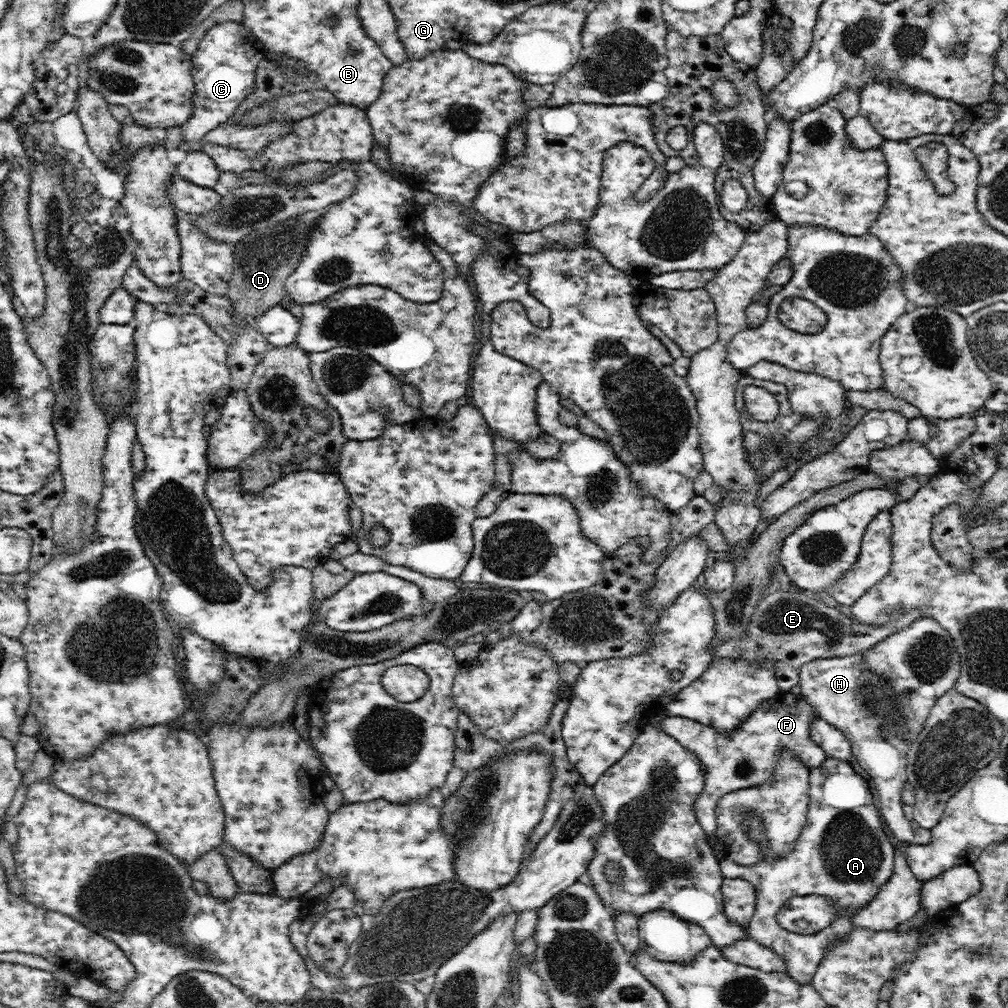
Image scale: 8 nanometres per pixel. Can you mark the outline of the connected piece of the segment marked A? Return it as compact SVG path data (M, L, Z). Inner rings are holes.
M832 757L826 758L818 768L809 770L808 823L804 825L793 849L786 856L769 855L769 840L767 840L763 819L754 814L745 820L742 830L751 841L758 843L762 854L761 859L754 865L738 865L726 857L719 860L724 878L743 878L756 889L756 910L750 920L748 938L774 951L784 961L788 976L800 984L811 984L814 973L828 952L829 944L853 929L852 921L850 921L852 914L860 910L862 906L866 906L880 892L880 888L890 880L894 872L894 846L889 835L884 832L881 814L872 803L872 793L868 784L868 781L854 771L850 762ZM808 894L820 894L832 898L841 913L832 921L832 924L824 927L815 936L799 936L786 931L778 924L776 914L792 896Z

